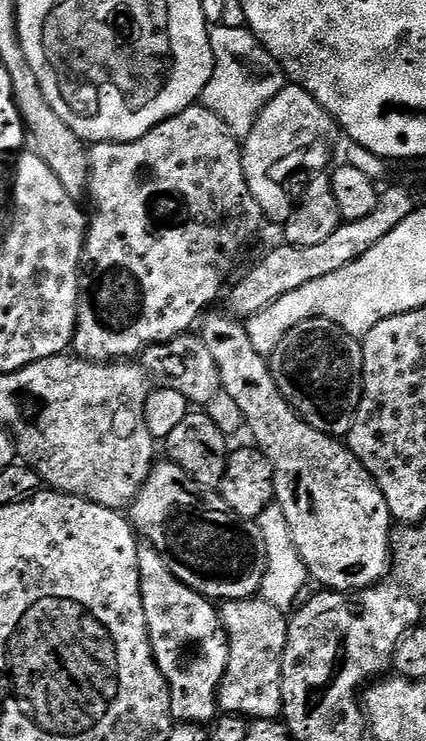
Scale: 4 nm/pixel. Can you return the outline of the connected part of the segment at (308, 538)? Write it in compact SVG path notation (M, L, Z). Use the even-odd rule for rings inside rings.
M209 311L203 317L198 334L206 346L210 346L210 355L218 366L223 395L228 395L233 406L244 415L252 431L251 443L260 449L274 469L274 500L280 505L282 514L286 514L290 538L294 538L294 546L309 577L313 581L317 580L321 589L334 592L360 592L364 588L373 588L389 575L392 555L390 537L394 531L394 521L386 506L386 498L382 498L382 490L378 490L366 466L354 458L343 439L322 434L322 430L314 430L314 426L307 424L288 405L274 382L271 363L262 354L258 354L258 350L254 350L254 342L250 342L247 327L239 319L215 311Z

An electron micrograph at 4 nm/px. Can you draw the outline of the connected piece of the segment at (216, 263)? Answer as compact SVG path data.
M193 106L164 120L154 130L134 142L121 144L92 144L88 154L90 169L90 201L96 207L88 222L88 243L84 245L83 271L86 273L86 287L80 298L80 323L76 330L74 352L77 357L97 362L124 362L136 358L145 348L172 340L193 331L194 325L209 311L210 306L220 296L232 267L240 260L240 251L260 232L260 224L265 223L254 194L246 182L242 144L236 135L218 118L218 114L203 106Z

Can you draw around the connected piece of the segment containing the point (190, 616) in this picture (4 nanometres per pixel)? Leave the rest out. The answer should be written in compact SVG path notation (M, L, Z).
M141 546L138 550L138 574L152 653L170 690L172 719L186 724L211 725L218 716L220 683L230 658L228 635L217 605L174 578L158 550L153 548Z

